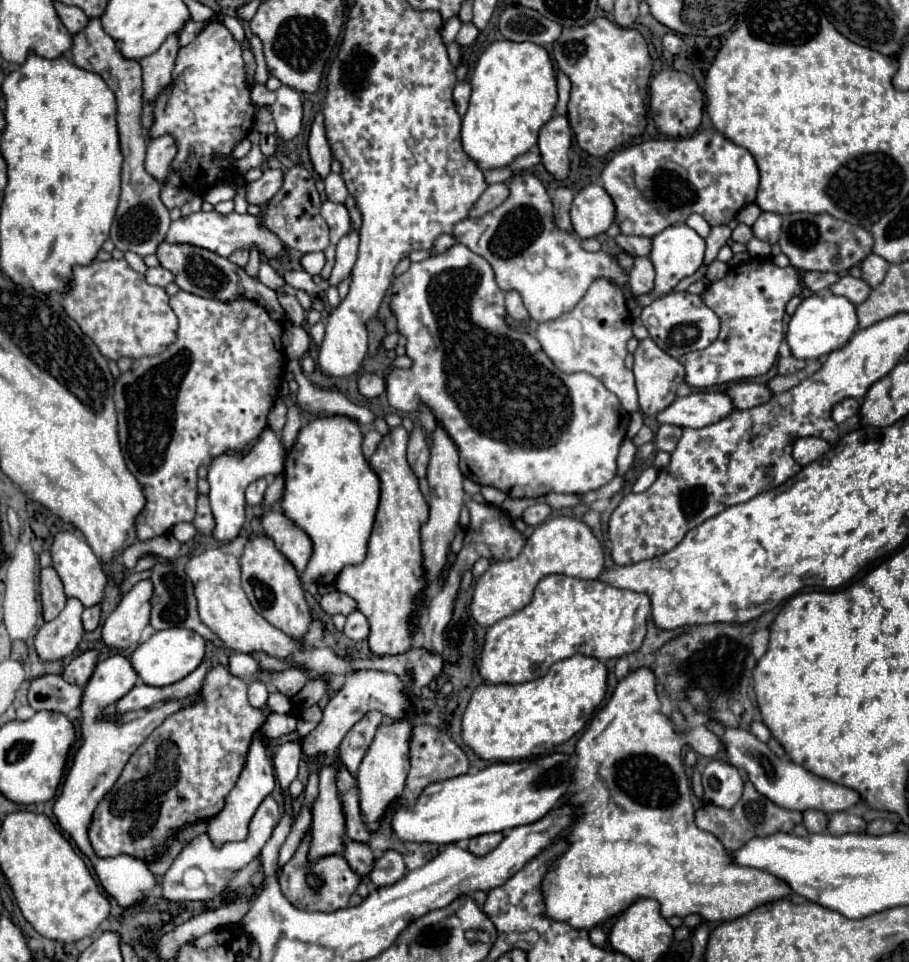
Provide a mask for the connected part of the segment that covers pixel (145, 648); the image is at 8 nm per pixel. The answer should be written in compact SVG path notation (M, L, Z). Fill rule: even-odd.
M172 627L172 629L156 631L148 641L140 643L136 651L130 655L130 661L146 685L164 687L190 675L202 663L204 655L206 655L206 641L196 631Z

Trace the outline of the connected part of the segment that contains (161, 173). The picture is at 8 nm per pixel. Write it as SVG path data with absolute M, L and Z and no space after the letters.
M170 135L152 139L148 143L144 167L154 179L158 179L160 183L166 183L166 179L170 175L170 163L172 163L174 155L176 155L176 145L174 145L174 139Z

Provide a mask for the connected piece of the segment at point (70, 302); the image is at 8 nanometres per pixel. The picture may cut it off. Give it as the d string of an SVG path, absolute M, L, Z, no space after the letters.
M96 259L86 267L74 267L74 277L62 301L64 311L82 327L82 333L94 339L106 359L160 355L176 339L178 319L168 303L168 293L146 283L144 275L136 273L126 259Z

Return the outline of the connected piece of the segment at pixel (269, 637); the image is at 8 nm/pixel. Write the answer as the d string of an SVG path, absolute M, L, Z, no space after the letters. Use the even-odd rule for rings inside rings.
M206 549L200 555L194 555L186 563L186 575L194 583L194 595L198 599L198 611L200 619L206 627L218 635L218 639L224 643L226 649L238 651L238 653L266 653L276 659L288 659L290 655L302 651L302 641L294 639L282 631L278 631L274 625L270 625L262 615L258 615L250 601L246 599L246 593L240 585L240 565L234 555L228 555L220 549Z

